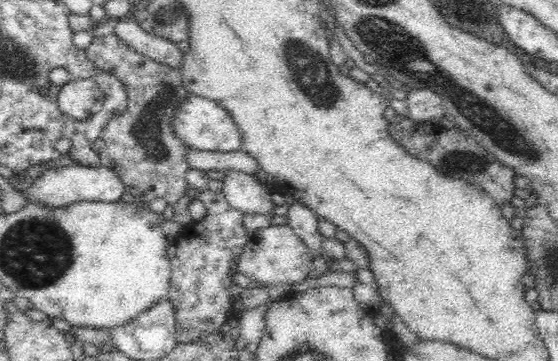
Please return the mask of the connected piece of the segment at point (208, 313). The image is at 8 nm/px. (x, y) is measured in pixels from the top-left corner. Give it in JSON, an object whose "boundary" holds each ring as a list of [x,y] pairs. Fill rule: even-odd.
{"boundary":[[[199,192],[198,199],[207,208],[207,216],[186,226],[175,237],[175,257],[170,260],[172,277],[166,298],[175,308],[176,341],[185,344],[219,331],[233,316],[230,287],[230,262],[233,248],[244,247],[250,236],[245,230],[243,213],[231,206],[223,193]]]}

